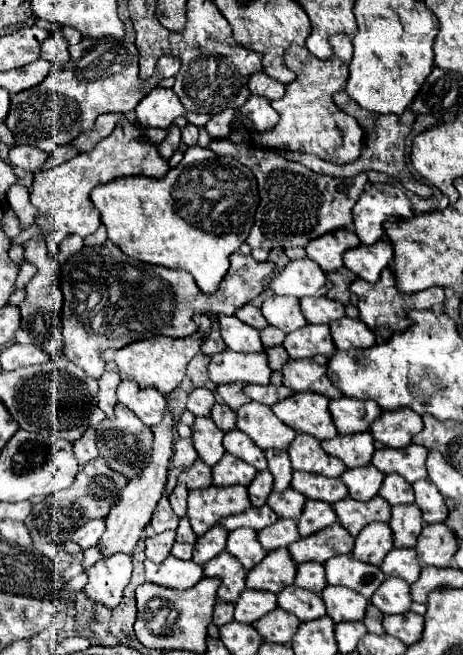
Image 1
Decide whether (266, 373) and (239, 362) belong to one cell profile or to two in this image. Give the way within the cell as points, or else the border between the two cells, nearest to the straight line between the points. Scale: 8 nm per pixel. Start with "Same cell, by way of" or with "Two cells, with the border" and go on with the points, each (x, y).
Same cell, by way of (254, 367)

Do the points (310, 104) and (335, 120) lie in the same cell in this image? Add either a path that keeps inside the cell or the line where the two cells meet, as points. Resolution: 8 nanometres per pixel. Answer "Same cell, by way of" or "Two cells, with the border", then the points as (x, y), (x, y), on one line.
Same cell, by way of (324, 112)

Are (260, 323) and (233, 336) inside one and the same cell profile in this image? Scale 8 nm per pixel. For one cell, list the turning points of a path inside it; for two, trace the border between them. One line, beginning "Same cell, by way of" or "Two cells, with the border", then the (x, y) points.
Two cells, with the border (235, 315), (242, 322), (260, 331)

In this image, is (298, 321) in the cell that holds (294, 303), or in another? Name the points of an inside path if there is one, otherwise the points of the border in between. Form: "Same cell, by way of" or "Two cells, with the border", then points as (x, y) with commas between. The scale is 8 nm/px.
Same cell, by way of (296, 312)

